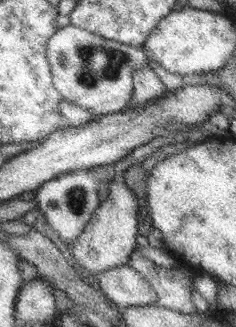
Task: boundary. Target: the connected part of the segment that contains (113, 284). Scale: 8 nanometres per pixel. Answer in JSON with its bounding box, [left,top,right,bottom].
[98,264,158,308]

